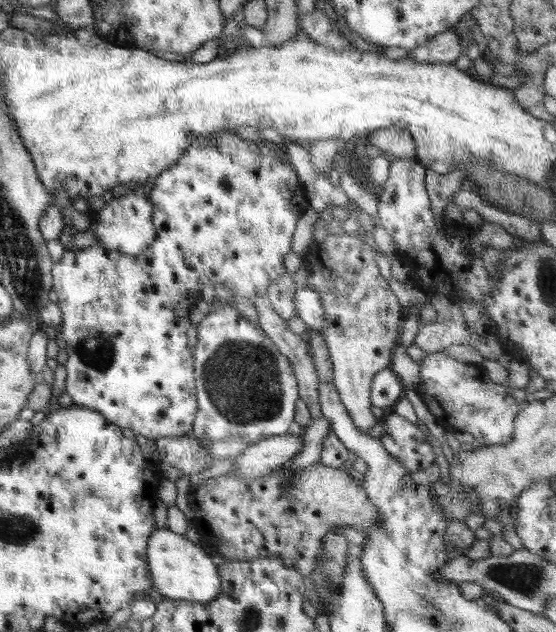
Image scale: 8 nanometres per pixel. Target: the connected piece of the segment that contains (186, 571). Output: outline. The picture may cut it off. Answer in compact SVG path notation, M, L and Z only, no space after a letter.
M157 529L151 534L146 550L146 562L152 576L151 593L158 598L188 600L208 603L218 597L220 574L210 555L182 536L166 529Z

